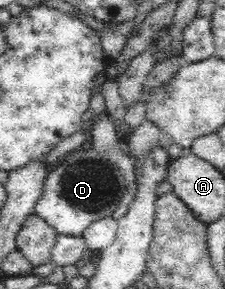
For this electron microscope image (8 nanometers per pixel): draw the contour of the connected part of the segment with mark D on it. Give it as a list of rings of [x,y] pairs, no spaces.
[[[98,146],[76,148],[59,158],[57,163],[49,167],[44,191],[33,207],[33,213],[43,219],[57,235],[81,237],[83,231],[96,220],[112,217],[116,213],[123,196],[127,191],[126,177],[120,172],[118,160],[114,160],[108,152],[100,150]]]

